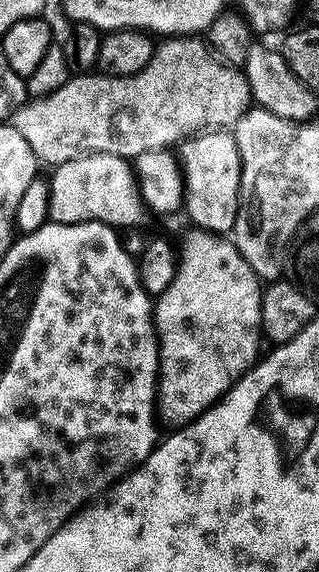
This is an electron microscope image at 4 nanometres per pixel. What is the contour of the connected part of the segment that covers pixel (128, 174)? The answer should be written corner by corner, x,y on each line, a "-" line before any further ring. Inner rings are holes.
111,153
80,155
66,163
56,164
52,168
53,179
48,180
49,212
48,218
54,223
108,223
114,229
133,227
141,219
143,204
137,189
137,182
130,160
121,159

